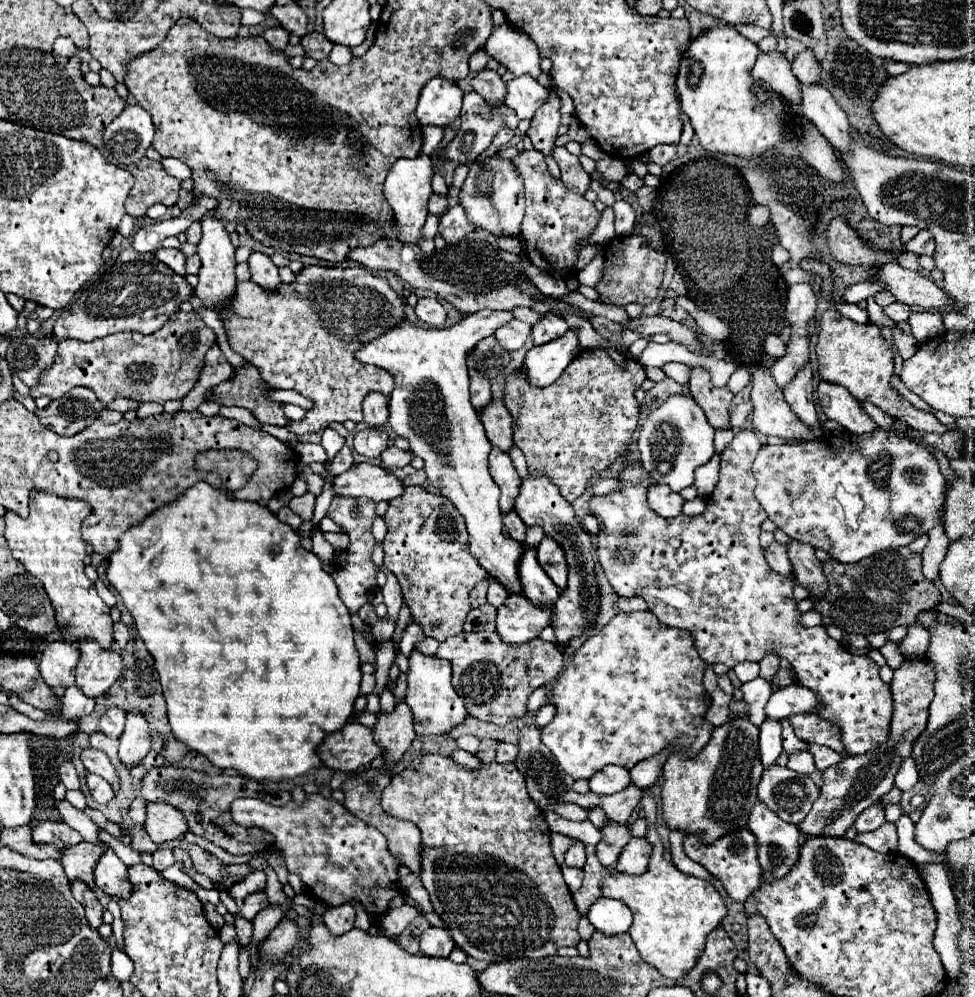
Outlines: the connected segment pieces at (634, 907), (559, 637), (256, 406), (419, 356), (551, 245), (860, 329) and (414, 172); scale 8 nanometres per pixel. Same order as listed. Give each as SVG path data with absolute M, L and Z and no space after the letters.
M652 845L650 867L640 877L606 877L602 895L620 899L630 907L634 923L628 933L636 943L640 957L654 965L664 977L682 979L696 965L700 953L704 951L708 933L722 925L728 909L712 883L684 875L662 857L662 851L662 845Z
M528 475L526 481L522 481L520 495L516 497L516 513L528 527L542 527L544 535L552 537L564 551L564 557L568 561L568 587L556 601L556 609L552 615L550 627L556 633L554 645L562 651L570 639L580 637L580 633L588 631L596 619L598 619L598 609L600 609L600 585L596 579L596 563L592 555L592 541L586 537L586 531L582 525L576 521L574 509L564 497L560 497L560 491L548 483L544 475L534 477Z
M244 361L244 365L234 367L236 375L216 387L212 387L206 393L206 401L216 401L220 405L236 405L248 409L258 423L262 425L278 425L286 427L290 419L282 411L282 403L274 403L266 397L266 389L270 389L268 383L262 381L260 371Z
M490 309L466 315L452 327L444 327L444 329L424 329L424 327L404 319L402 323L394 325L380 337L364 343L354 353L354 357L360 363L372 363L376 367L386 369L394 377L396 385L394 385L394 391L390 393L390 419L388 419L392 425L392 431L400 437L406 437L412 443L410 447L412 447L414 455L422 457L426 463L424 471L426 471L428 479L440 489L440 495L450 499L452 505L466 519L466 527L468 527L468 535L470 535L468 545L470 545L470 551L472 551L474 559L478 561L478 565L490 577L494 577L498 583L502 583L508 589L508 593L524 593L524 587L522 587L520 575L518 575L518 565L520 565L524 547L502 535L502 517L500 517L500 509L498 509L500 489L496 489L496 483L492 481L492 477L488 473L488 453L490 453L492 445L484 437L482 421L478 419L478 413L470 403L468 369L464 365L464 355L468 349L478 345L478 341L482 341L484 337L494 335L494 331L498 327L506 325L512 319L514 317L508 311L490 311Z
M522 151L514 157L514 161L526 187L526 215L522 221L522 239L526 245L526 255L532 265L538 265L546 273L564 279L568 273L574 271L578 253L576 241L594 231L600 213L596 211L594 203L586 201L582 195L572 193L560 179L556 181L550 177L542 153Z
M828 309L822 315L822 319L820 319L820 337L818 337L818 345L816 345L816 355L818 355L818 363L820 363L818 373L820 373L822 381L846 387L852 393L854 399L858 399L858 401L870 401L876 407L880 407L882 411L886 411L888 415L896 417L896 419L906 417L904 421L910 427L918 429L918 431L924 431L924 433L946 433L948 431L946 425L942 425L940 421L936 421L934 413L924 413L924 411L914 409L898 391L894 391L890 387L890 377L894 373L894 355L892 355L892 349L888 347L888 343L882 339L880 329L876 325L870 325L870 323L860 325L860 323L856 323L856 321L844 317L844 315L840 315L838 309Z
M420 153L416 159L398 159L384 181L384 195L394 211L396 227L398 227L398 241L402 243L418 243L422 237L422 225L428 215L428 199L432 195L430 179L432 179L432 161L428 155Z

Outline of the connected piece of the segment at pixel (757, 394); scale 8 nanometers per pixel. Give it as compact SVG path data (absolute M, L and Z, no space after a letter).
M760 367L752 373L752 403L752 425L762 435L794 439L796 443L818 439L818 435L814 435L812 429L788 407L768 367Z

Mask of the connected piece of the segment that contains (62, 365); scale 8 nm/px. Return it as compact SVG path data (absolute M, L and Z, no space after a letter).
M176 311L162 329L132 339L132 331L94 339L90 343L78 339L66 339L58 343L58 353L52 367L40 373L40 383L30 389L30 397L48 395L58 399L74 387L88 387L102 403L110 403L116 397L134 399L138 403L166 403L168 399L182 399L196 385L204 367L204 355L214 345L214 331L206 327L200 315Z

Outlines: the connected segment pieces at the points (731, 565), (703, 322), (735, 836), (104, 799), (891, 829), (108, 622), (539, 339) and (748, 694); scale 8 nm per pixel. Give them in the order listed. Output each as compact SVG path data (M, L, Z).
M738 431L732 443L720 455L719 482L714 493L708 497L708 509L704 515L690 517L680 513L676 519L658 517L646 503L648 487L654 483L652 475L640 465L632 463L620 473L620 489L608 495L594 495L590 499L590 513L598 519L600 531L598 537L620 535L620 541L598 543L598 561L620 597L642 597L648 603L648 609L660 619L660 623L670 627L680 627L692 633L694 645L700 657L708 665L724 663L730 669L742 661L760 661L762 657L774 653L790 661L798 683L816 691L824 707L816 713L836 723L842 731L842 741L848 753L860 755L868 753L888 741L888 729L892 719L892 691L890 685L884 685L878 671L880 667L868 655L852 655L838 641L834 641L826 629L804 627L800 623L802 613L792 597L794 583L808 589L810 597L822 599L828 591L828 581L822 571L822 563L816 559L810 545L800 545L792 541L788 545L788 557L792 561L792 579L774 573L764 561L764 549L758 543L762 523L768 519L762 505L756 501L752 489L752 463L762 443L752 431Z
M677 296L675 300L677 305L685 309L696 320L700 331L719 341L730 337L731 329L718 317L700 309L689 298Z
M748 829L728 833L728 835L720 837L720 841L714 841L712 845L700 845L700 841L696 841L696 837L684 837L684 851L692 861L700 863L712 877L720 879L724 889L728 891L730 899L734 899L734 901L746 901L762 885L760 865L758 865L758 857L756 857L756 839L752 837L752 833Z
M87 772L86 783L88 783L88 789L90 789L90 795L96 803L100 805L106 805L108 801L114 799L114 793L112 793L112 787L102 779L99 775Z
M882 823L876 831L858 833L854 841L862 843L862 845L870 847L872 851L878 851L878 853L894 853L896 851L896 841L898 841L896 825L894 823Z
M32 491L30 493L30 513L26 519L18 517L12 511L6 511L4 521L6 521L6 541L12 549L12 555L26 567L28 573L32 573L36 579L44 583L44 589L52 601L52 607L56 611L56 621L62 637L68 643L76 643L84 638L92 638L104 648L109 649L113 642L113 620L110 617L110 609L106 603L98 597L94 583L86 577L84 573L84 555L86 555L86 545L80 537L80 525L82 519L90 515L90 505L80 501L80 499L68 499L60 497L56 493L44 493L44 491Z
M548 313L540 323L536 323L532 327L532 341L534 341L534 345L544 345L544 343L550 343L550 341L562 337L566 331L568 331L566 321L562 317Z
M758 677L754 681L748 681L742 685L742 693L744 693L744 701L748 705L748 721L756 727L760 727L764 721L766 721L766 713L764 713L764 707L772 695L770 691L770 685Z

